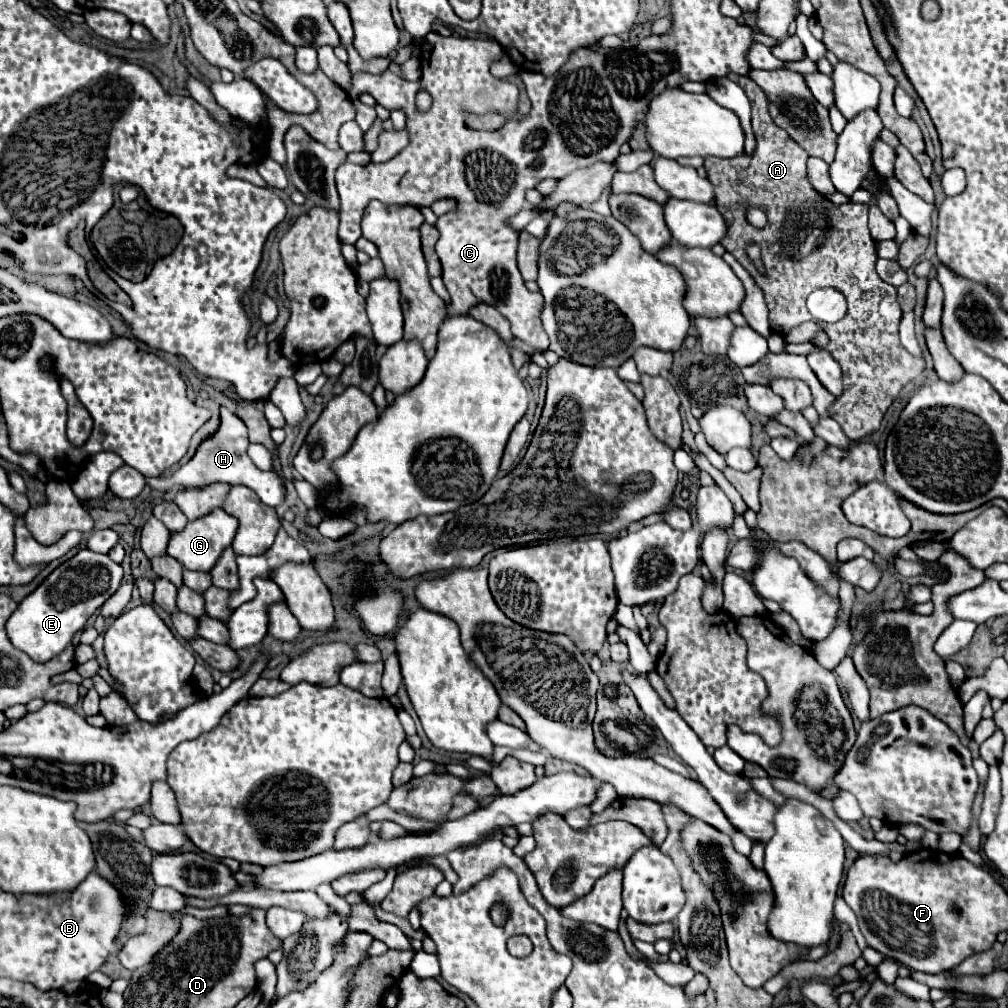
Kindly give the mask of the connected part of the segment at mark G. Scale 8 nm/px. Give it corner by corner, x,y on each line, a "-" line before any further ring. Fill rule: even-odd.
215,508
209,516
187,522
187,528
183,528
181,532
171,532
171,538
169,538
169,544
167,544
167,554
173,556
175,560
179,560
187,570
209,572
209,568
215,566
221,552
227,546
231,546
235,532
237,532
237,526
239,526
237,518
229,516
221,508

